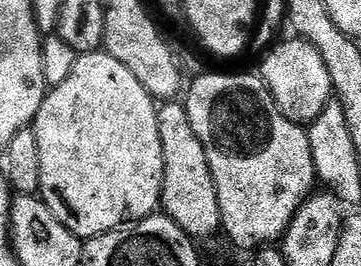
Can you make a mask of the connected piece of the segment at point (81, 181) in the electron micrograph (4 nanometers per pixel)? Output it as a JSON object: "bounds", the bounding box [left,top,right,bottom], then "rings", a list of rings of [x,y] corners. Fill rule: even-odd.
{"bounds":[34,50,164,238],"rings":[[[106,50],[77,55],[74,70],[70,70],[70,78],[66,78],[66,82],[62,82],[45,95],[34,121],[34,131],[38,142],[38,162],[40,163],[39,199],[43,200],[44,205],[52,211],[54,218],[58,218],[58,222],[62,222],[62,226],[69,228],[74,235],[81,238],[104,236],[108,232],[114,232],[138,220],[145,220],[161,207],[160,195],[164,189],[164,159],[162,158],[162,138],[158,134],[157,101],[146,90],[146,86],[142,86],[142,82],[138,82],[138,78],[134,78],[134,74],[130,74],[130,70],[126,70],[126,66],[122,66],[122,62],[118,62],[118,58],[114,58]]]}

